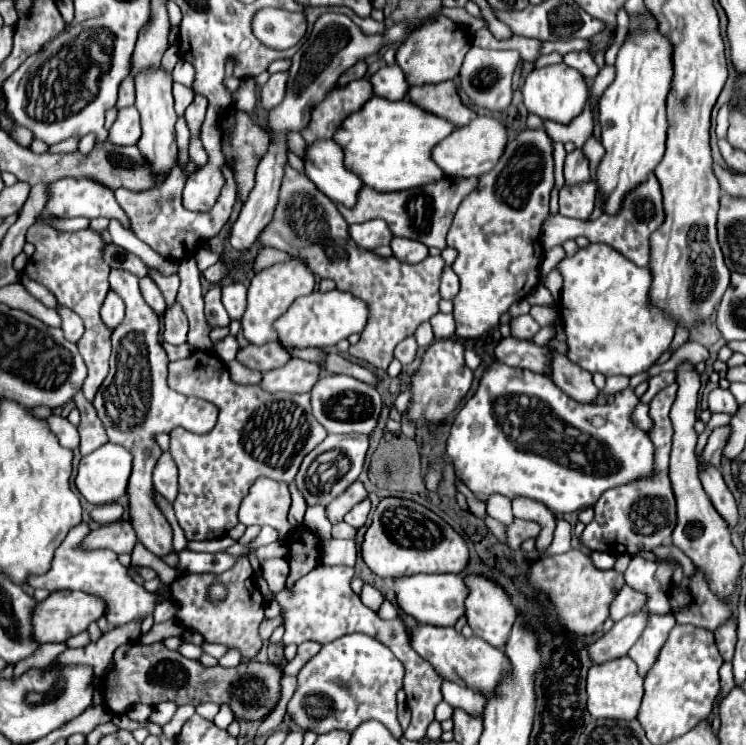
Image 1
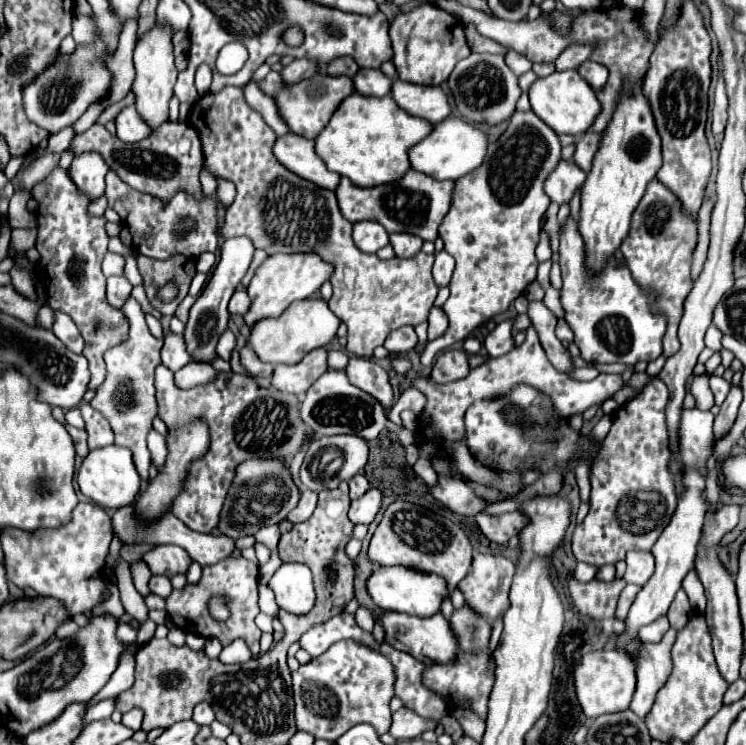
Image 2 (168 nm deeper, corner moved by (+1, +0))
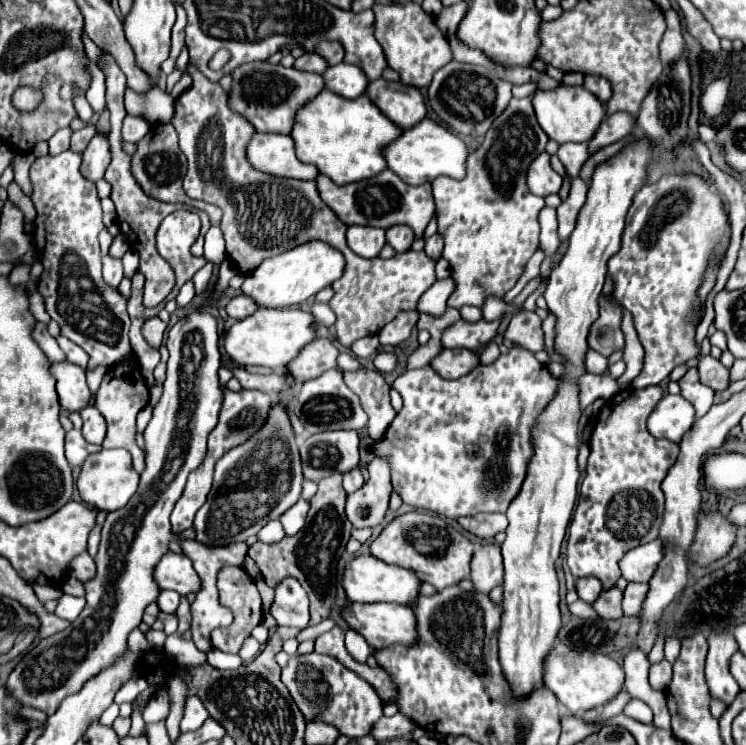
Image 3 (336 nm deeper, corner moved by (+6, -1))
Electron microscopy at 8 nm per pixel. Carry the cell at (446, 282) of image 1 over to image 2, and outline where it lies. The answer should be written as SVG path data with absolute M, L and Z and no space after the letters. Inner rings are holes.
M444 250L436 254L436 262L434 262L434 280L438 288L444 288L450 284L452 274L454 274L454 258L450 254L446 254Z

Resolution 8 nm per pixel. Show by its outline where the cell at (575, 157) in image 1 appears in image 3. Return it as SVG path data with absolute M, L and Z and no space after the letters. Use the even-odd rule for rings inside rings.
M611 113L603 123L601 123L601 129L595 133L593 141L589 141L589 153L597 153L599 149L627 137L629 133L633 133L635 129L635 115L631 113Z

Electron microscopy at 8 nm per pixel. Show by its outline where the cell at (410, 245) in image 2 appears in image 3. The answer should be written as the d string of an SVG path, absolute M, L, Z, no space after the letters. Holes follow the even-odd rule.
M393 225L393 227L387 229L387 243L397 253L403 253L403 251L411 249L413 239L415 239L415 235L413 235L413 229L409 225Z

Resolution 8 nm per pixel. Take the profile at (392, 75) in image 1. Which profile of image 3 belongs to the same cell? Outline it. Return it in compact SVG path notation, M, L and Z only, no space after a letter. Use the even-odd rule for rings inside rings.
M333 65L323 75L325 89L331 89L335 95L341 95L345 99L355 99L365 93L367 89L367 77L357 69L357 65Z

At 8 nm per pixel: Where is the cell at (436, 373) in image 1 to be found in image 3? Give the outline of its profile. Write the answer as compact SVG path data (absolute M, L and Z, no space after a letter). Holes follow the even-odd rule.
M443 349L431 367L445 379L459 379L479 365L479 355L469 349Z

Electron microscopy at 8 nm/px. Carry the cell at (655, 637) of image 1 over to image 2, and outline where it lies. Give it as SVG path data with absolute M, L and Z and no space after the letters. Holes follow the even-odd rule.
M670 628L664 638L656 644L640 642L640 648L636 650L636 692L630 702L630 710L634 710L638 716L646 716L654 704L654 696L658 688L668 680L672 660L670 660L670 648L676 640L676 630Z

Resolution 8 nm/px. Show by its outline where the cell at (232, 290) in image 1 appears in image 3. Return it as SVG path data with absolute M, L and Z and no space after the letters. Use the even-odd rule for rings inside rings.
M245 295L233 297L233 299L227 303L227 307L225 307L227 315L233 317L233 319L245 319L245 317L249 317L251 313L255 313L257 309L259 309L257 303L255 303L251 297L245 297Z

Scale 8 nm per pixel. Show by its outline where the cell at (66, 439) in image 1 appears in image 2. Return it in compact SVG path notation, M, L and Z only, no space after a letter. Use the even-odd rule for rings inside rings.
M64 426L66 430L68 430L68 434L72 436L72 440L74 440L74 446L76 446L76 452L78 452L78 456L86 456L88 454L88 446L86 446L86 430L80 430L80 428L74 428L74 426Z

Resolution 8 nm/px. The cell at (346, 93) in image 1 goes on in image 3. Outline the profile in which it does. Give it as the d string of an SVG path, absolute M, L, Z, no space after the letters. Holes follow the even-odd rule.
M251 61L239 65L233 73L233 85L229 95L229 107L247 119L261 133L289 133L293 127L293 117L303 101L315 97L323 89L323 79L317 73L297 71L295 67L271 65L267 61Z

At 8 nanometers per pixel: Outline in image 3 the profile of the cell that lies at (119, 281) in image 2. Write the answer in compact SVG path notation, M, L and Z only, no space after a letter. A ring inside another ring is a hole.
M111 255L103 257L103 279L107 285L117 287L123 279L123 263L121 259L113 259Z

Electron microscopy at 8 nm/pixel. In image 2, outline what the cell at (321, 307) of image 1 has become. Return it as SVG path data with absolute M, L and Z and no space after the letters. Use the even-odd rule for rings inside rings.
M306 298L290 304L290 308L282 312L282 316L260 320L258 324L254 324L250 334L250 344L262 362L296 364L308 352L328 346L336 338L338 326L340 326L340 320L328 308L328 302L324 302L322 298Z

